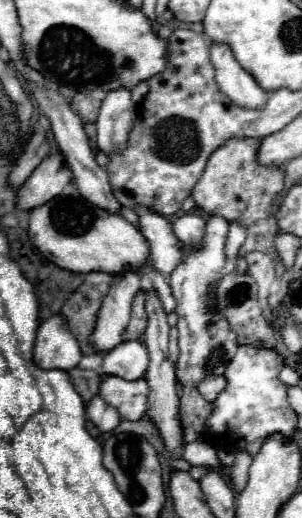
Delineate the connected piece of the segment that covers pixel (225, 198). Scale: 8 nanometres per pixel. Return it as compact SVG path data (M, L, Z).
M230 139L226 147L214 151L204 175L192 191L198 209L208 215L222 215L224 219L238 221L246 227L250 227L256 219L270 215L272 201L284 187L284 173L278 167L258 167L254 159L258 143L258 139Z

